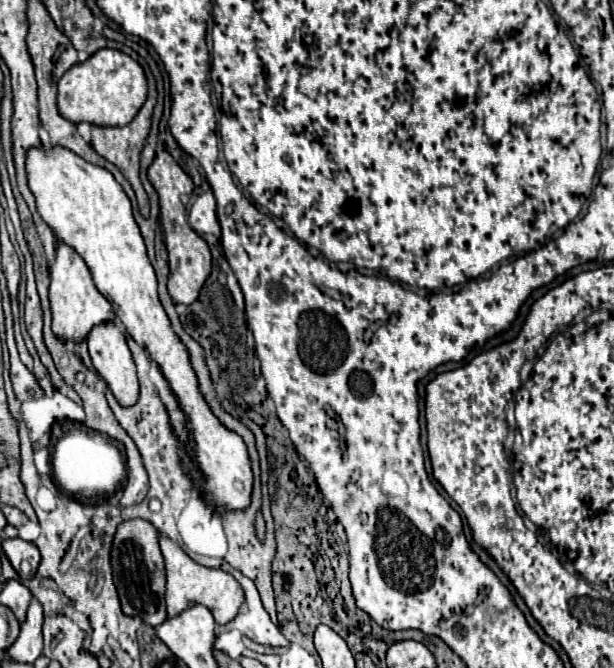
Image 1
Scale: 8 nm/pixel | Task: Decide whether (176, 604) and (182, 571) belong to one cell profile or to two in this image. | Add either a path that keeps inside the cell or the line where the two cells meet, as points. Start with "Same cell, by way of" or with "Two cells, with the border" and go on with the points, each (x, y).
Same cell, by way of (181, 581)

